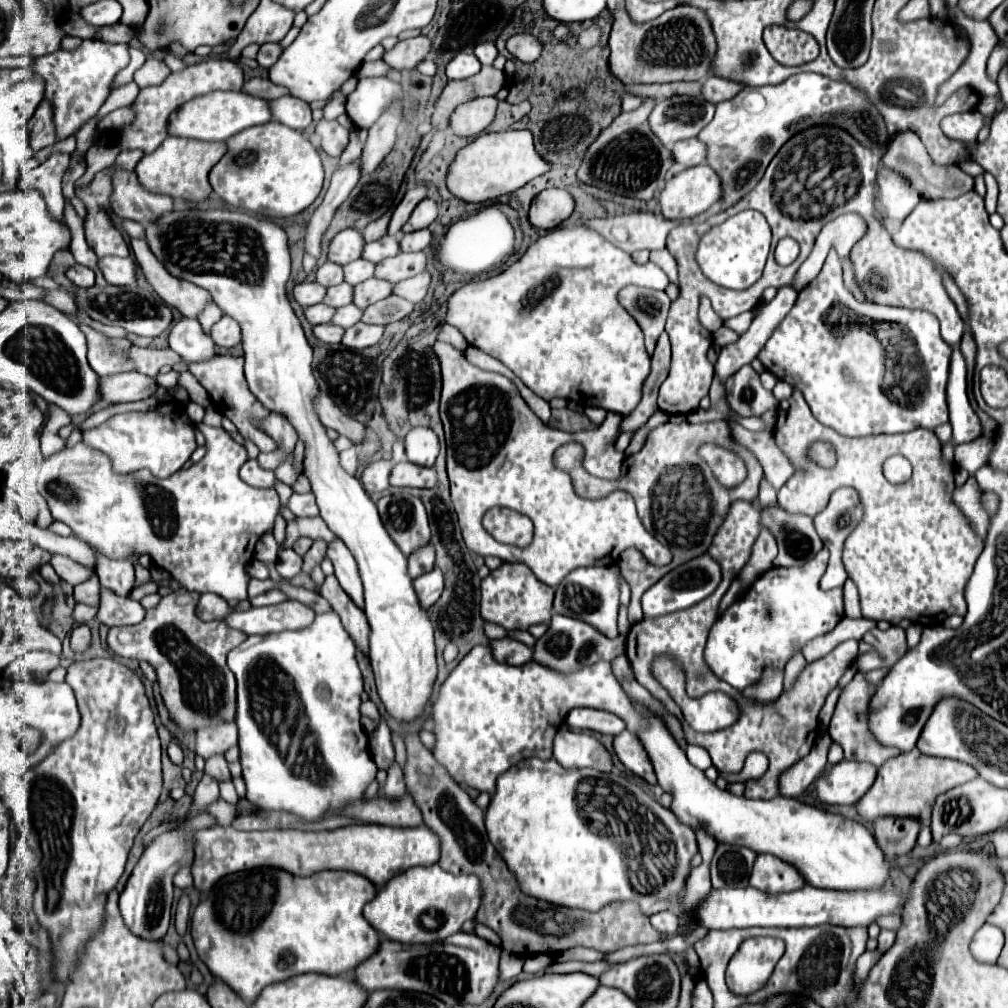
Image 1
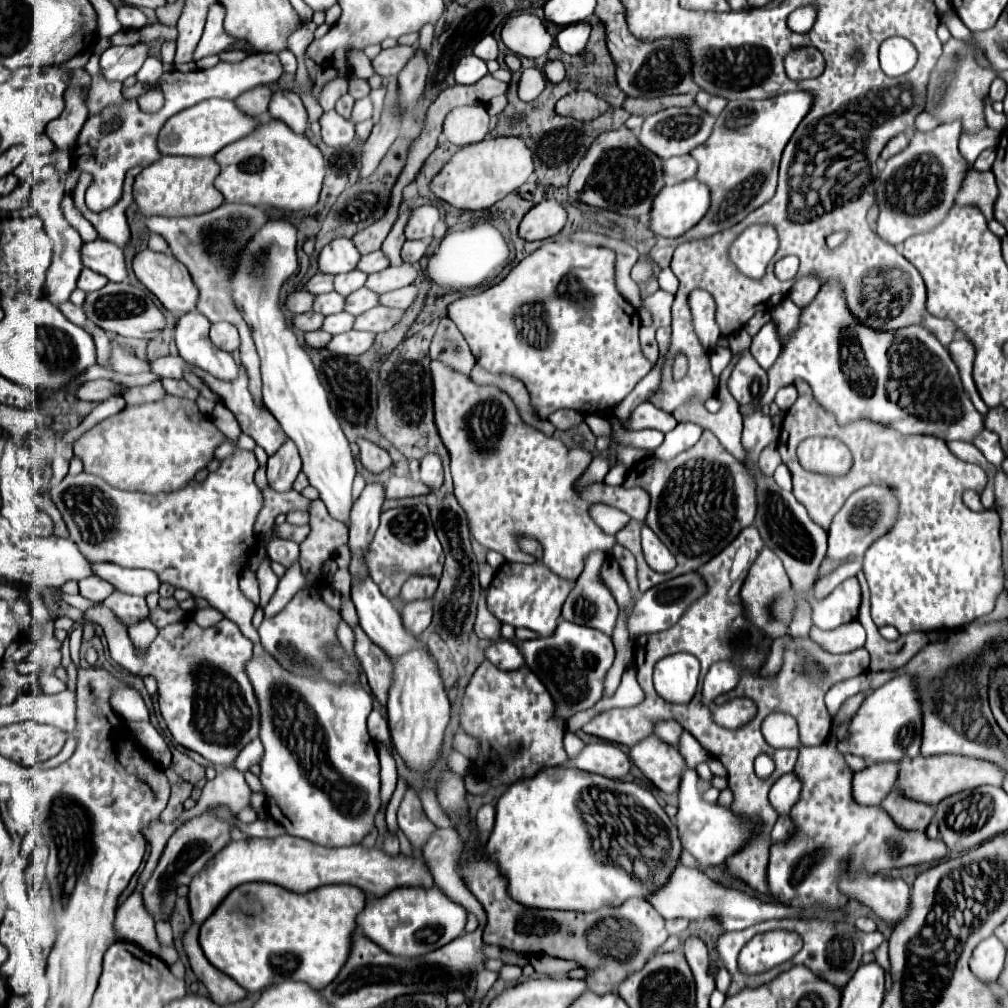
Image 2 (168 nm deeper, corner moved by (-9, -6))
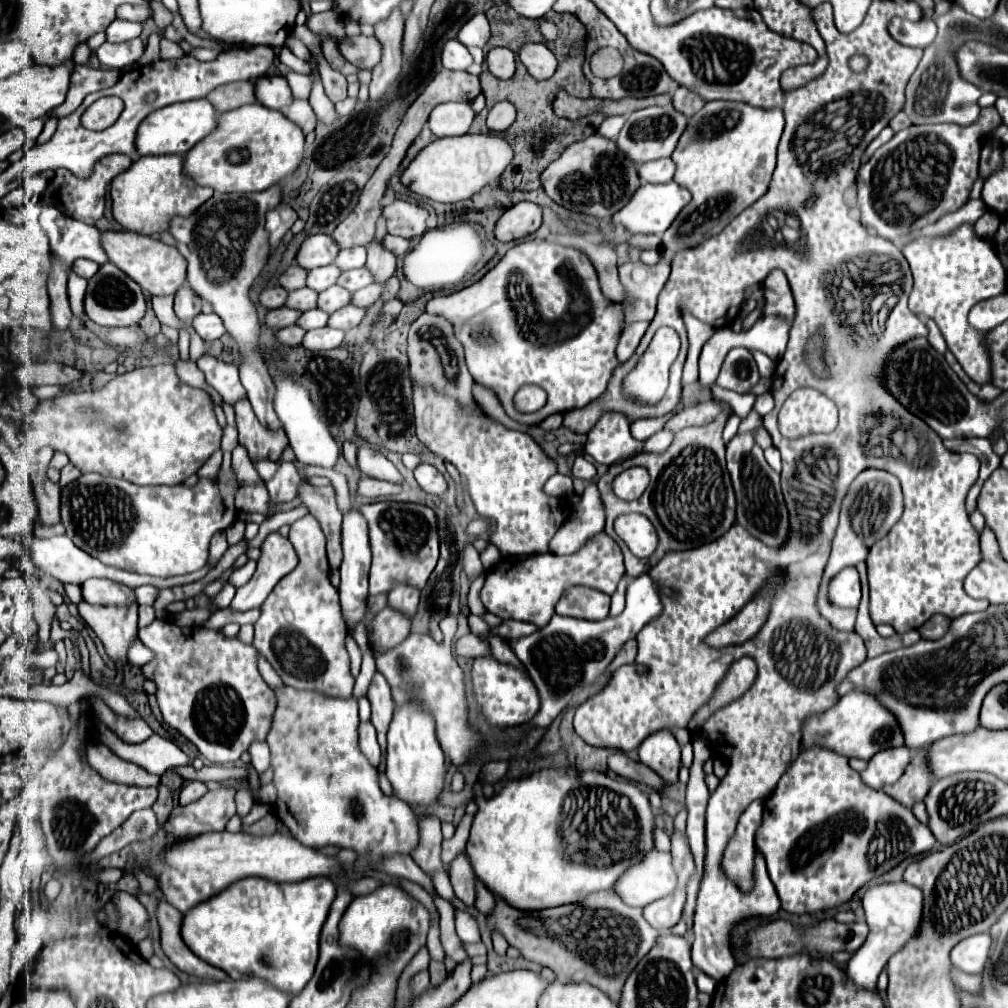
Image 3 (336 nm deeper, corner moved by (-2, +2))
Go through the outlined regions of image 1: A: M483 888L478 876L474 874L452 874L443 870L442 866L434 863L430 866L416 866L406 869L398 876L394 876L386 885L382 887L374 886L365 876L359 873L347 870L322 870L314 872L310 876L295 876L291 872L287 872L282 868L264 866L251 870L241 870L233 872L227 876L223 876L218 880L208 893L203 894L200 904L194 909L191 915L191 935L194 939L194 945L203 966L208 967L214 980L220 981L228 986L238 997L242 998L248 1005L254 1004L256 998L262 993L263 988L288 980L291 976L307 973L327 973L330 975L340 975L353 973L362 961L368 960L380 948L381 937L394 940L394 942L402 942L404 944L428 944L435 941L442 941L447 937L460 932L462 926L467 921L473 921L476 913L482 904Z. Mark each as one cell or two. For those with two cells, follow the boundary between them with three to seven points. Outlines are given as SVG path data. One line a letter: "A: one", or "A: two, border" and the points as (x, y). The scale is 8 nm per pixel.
A: two, border (378, 888), (375, 896), (362, 908), (362, 914), (381, 936)

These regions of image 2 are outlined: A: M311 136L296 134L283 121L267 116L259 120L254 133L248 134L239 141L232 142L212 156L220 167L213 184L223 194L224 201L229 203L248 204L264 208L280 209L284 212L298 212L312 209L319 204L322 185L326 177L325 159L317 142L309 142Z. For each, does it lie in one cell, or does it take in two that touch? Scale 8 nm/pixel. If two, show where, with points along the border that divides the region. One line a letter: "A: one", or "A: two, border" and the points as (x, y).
A: one

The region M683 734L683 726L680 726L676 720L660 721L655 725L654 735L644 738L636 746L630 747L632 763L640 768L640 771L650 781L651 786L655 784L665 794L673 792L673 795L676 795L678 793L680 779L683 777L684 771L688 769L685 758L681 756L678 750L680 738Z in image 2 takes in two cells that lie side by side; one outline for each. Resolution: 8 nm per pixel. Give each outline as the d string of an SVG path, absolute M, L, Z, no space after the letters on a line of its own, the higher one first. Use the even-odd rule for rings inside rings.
M676 720L660 721L656 723L654 729L654 735L673 747L679 747L680 738L683 734L683 726L680 726Z
M657 735L630 747L630 759L648 778L651 786L655 784L665 794L678 793L680 779L688 769L678 747L667 745Z

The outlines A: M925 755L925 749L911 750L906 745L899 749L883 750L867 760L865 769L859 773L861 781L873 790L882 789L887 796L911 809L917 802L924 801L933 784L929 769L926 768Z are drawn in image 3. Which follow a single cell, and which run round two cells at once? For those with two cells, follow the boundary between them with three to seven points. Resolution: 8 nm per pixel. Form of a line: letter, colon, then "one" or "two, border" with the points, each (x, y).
A: two, border (914, 750), (897, 779), (884, 785), (882, 788)

